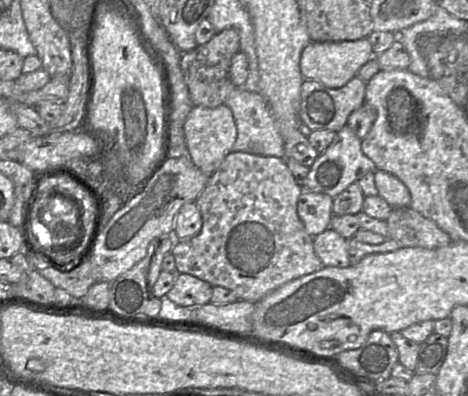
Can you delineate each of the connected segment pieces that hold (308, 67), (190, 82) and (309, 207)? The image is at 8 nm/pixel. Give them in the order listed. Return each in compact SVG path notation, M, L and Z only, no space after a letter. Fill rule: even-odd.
M367 38L342 42L310 41L301 52L299 67L304 79L314 80L328 88L340 88L373 56L373 49Z
M229 28L215 34L207 43L196 45L181 55L181 71L194 106L213 108L224 104L227 96L236 88L229 78L229 68L231 58L239 48L239 34Z
M303 189L297 202L297 214L306 232L315 237L330 227L333 217L331 196Z

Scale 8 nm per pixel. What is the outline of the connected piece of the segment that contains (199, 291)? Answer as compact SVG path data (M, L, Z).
M177 273L174 286L166 296L180 307L198 307L211 302L212 286L193 275Z

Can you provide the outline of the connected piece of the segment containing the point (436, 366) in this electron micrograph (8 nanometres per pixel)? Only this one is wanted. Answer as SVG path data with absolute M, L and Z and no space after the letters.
M432 333L419 344L419 353L414 374L437 374L448 351L448 338Z

